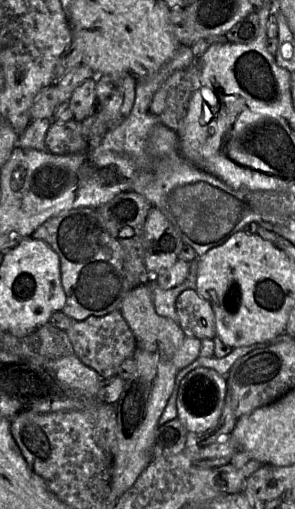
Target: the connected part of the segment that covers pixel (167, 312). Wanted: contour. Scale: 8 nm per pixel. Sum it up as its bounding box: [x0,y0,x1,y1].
[150,257,199,323]

